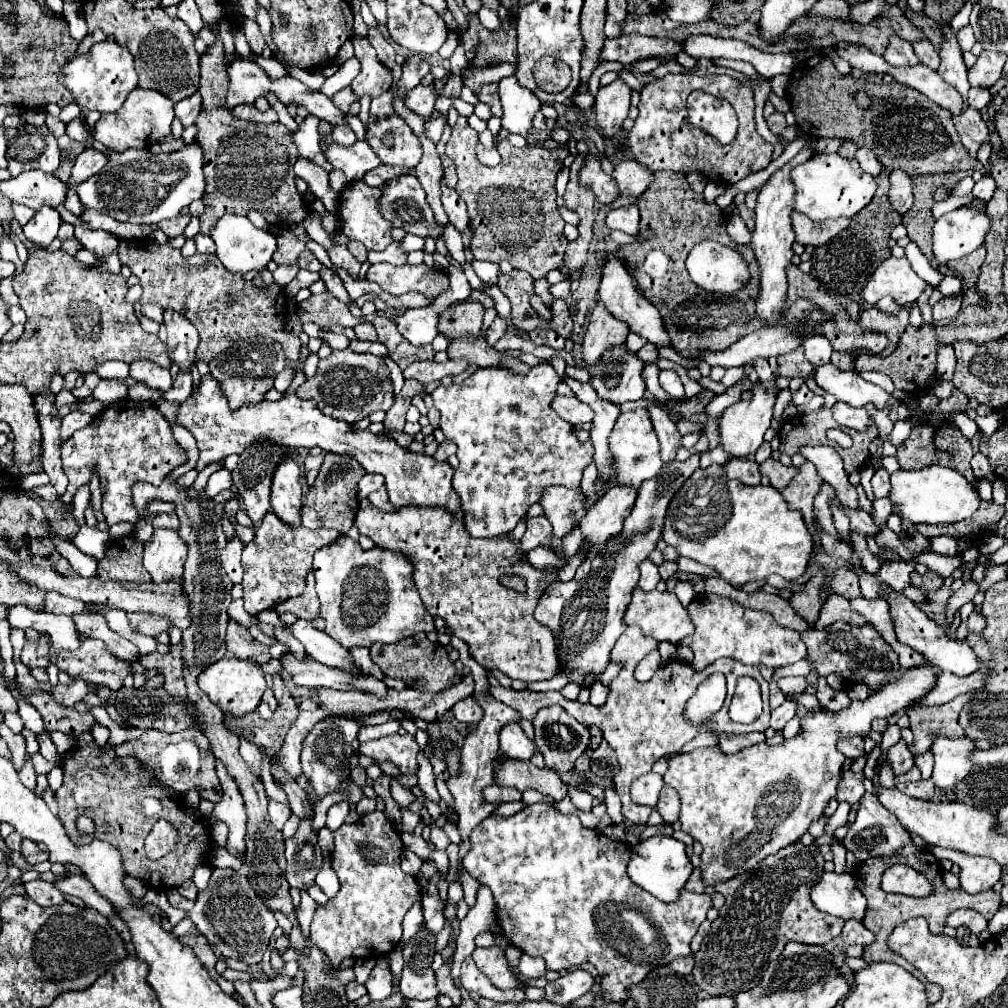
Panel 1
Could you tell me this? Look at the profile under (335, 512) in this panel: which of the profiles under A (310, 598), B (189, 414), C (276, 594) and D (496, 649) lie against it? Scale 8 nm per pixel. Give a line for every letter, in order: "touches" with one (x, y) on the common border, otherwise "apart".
A: apart
B: touches (349, 457)
C: touches (322, 528)
D: touches (355, 516)

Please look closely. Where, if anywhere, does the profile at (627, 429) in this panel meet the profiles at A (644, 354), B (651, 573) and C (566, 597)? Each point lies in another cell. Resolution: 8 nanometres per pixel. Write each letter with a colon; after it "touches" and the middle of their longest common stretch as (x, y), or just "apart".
A: apart
B: apart
C: touches (652, 477)

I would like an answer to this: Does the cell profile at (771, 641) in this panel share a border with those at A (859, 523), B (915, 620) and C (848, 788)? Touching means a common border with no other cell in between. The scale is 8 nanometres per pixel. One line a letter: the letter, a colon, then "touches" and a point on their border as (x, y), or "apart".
A: apart
B: apart
C: apart

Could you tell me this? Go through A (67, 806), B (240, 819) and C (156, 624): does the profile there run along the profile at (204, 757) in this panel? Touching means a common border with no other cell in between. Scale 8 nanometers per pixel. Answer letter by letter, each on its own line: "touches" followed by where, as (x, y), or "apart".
A: touches (141, 765)
B: touches (219, 781)
C: apart

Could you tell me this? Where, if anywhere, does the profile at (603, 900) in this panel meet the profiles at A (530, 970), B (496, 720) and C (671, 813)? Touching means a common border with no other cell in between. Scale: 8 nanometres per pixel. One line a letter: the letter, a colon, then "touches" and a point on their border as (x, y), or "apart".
A: touches (537, 957)
B: touches (472, 831)
C: apart

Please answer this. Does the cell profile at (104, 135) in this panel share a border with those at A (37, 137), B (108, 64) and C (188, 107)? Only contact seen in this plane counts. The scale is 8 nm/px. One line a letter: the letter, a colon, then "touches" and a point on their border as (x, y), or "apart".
A: apart
B: touches (122, 103)
C: touches (173, 110)

